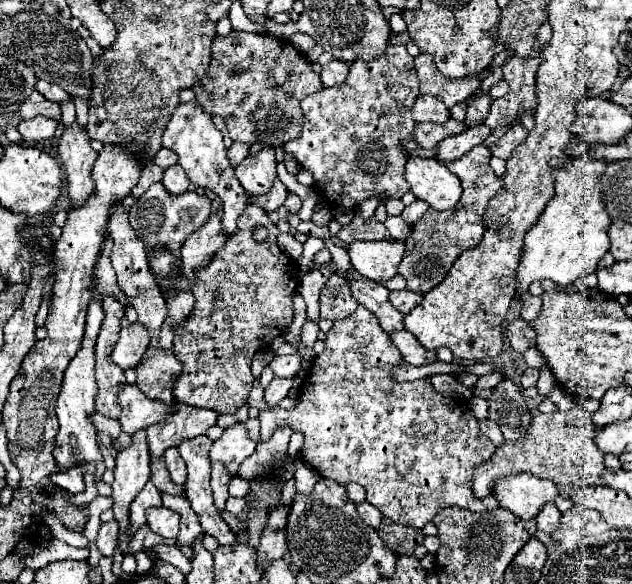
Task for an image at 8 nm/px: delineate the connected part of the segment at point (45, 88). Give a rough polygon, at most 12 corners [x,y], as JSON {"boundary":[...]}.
{"boundary":[[39,79],[35,87],[47,101],[69,99],[59,85]]}

